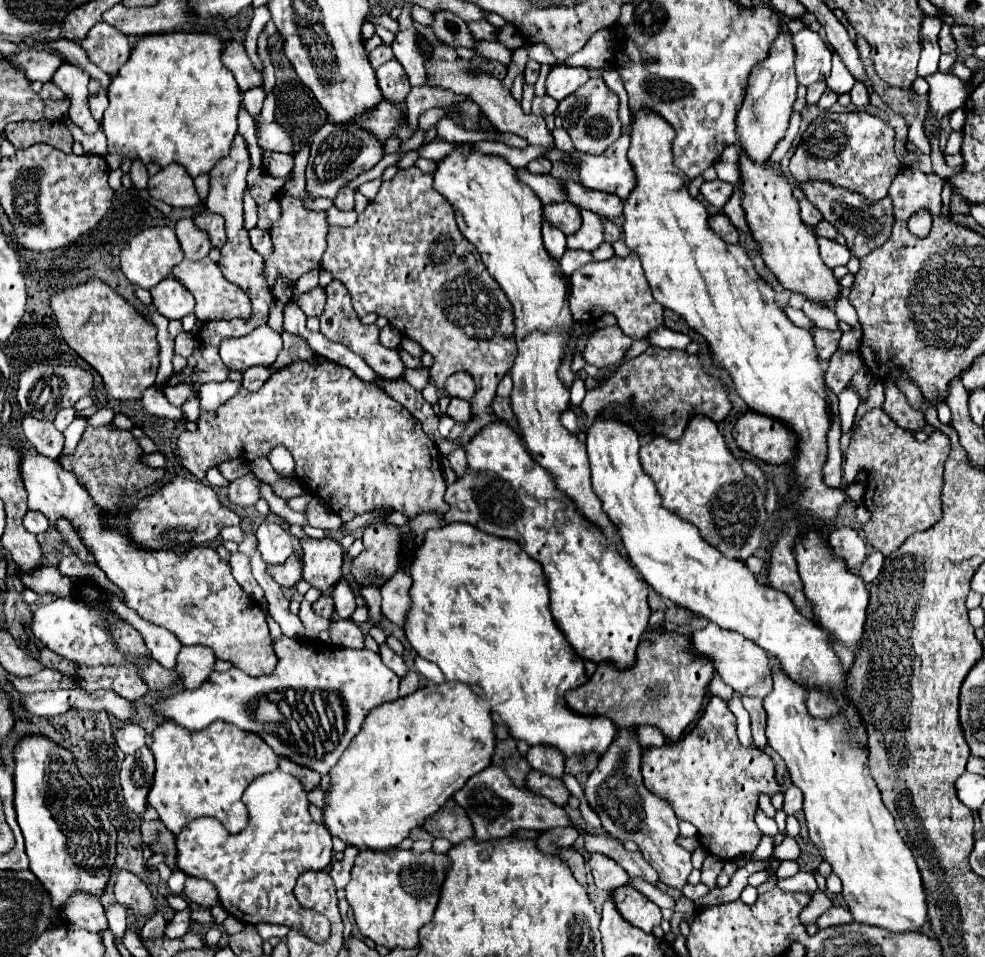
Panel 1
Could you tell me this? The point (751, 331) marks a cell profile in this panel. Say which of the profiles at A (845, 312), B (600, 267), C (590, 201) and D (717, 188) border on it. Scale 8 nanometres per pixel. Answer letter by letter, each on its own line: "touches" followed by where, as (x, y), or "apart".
A: apart
B: touches (647, 280)
C: touches (623, 209)
D: touches (705, 201)

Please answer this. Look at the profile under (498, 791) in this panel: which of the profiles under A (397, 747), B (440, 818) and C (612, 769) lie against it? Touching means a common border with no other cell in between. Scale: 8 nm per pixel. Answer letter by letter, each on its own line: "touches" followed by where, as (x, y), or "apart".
A: touches (468, 779)
B: touches (466, 814)
C: apart

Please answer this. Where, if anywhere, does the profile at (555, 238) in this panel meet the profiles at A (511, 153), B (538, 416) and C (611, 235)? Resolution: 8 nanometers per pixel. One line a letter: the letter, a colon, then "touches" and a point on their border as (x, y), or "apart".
A: apart
B: touches (544, 243)
C: apart

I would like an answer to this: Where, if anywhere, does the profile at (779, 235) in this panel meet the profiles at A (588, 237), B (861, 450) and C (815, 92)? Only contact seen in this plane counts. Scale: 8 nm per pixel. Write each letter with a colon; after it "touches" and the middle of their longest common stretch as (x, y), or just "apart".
A: apart
B: apart
C: apart

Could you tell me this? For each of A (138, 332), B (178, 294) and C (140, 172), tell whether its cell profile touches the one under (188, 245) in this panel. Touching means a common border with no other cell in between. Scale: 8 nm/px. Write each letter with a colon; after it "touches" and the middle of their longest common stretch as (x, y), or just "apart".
A: apart
B: apart
C: apart

